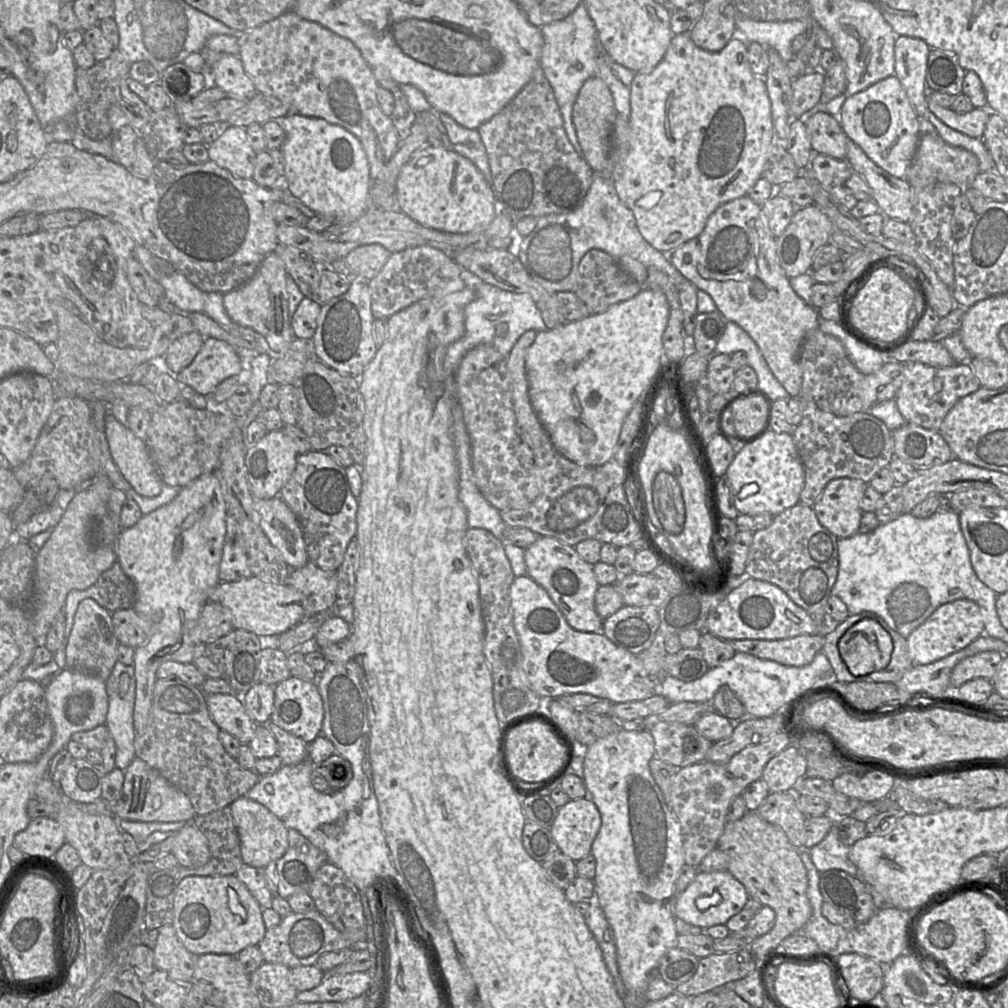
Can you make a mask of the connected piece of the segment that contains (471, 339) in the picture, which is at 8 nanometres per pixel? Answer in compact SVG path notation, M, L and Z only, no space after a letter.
M476 278L465 281L466 286L473 289L475 299L464 310L465 333L463 337L452 343L446 352L445 370L448 375L456 375L457 368L464 355L480 344L489 344L501 354L508 357L519 337L528 330L550 330L545 325L541 312L528 293L515 293L501 289L495 285Z

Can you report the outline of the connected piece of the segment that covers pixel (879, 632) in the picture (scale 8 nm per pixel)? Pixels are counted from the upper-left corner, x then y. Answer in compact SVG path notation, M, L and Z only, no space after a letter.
M863 618L841 637L838 648L850 673L862 676L888 665L893 642L890 634L876 621Z

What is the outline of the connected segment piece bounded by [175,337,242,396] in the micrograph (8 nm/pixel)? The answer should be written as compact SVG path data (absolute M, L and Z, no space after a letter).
M207 337L193 361L175 376L180 384L192 387L197 394L210 396L218 384L241 370L240 356L232 345Z

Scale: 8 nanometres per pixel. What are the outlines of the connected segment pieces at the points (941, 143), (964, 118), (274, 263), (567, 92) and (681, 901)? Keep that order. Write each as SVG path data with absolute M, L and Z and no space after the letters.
M930 133L920 136L916 154L905 179L913 188L923 188L938 182L953 183L968 188L979 173L979 160L974 153L946 143L938 133Z
M927 91L928 109L944 124L969 137L982 139L986 123L991 115L988 108L974 108L965 114L958 114L950 108L944 108L929 98Z
M271 253L250 280L223 294L223 305L231 320L261 334L276 354L284 354L295 339L288 313L287 276L284 262Z
M581 2L567 18L542 26L541 32L544 45L540 66L553 89L568 140L578 155L584 158L572 118L573 106L582 85L590 77L601 78L611 91L616 112L629 117L630 85L634 80L635 72L613 59L610 59L608 64L600 55L607 52L598 40L597 29L584 2Z
M728 870L697 871L696 876L687 888L677 895L673 912L675 918L702 929L707 929L714 925L726 924L732 916L742 910L748 898L748 893L743 884Z

